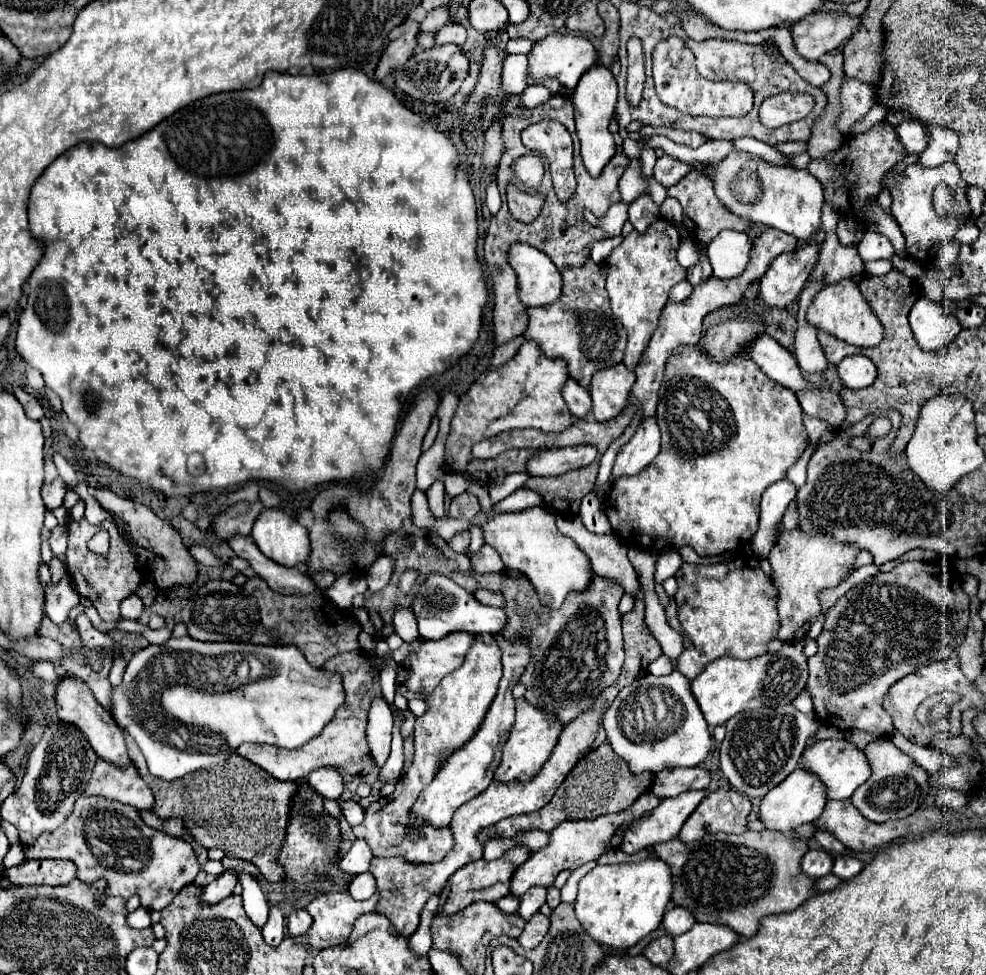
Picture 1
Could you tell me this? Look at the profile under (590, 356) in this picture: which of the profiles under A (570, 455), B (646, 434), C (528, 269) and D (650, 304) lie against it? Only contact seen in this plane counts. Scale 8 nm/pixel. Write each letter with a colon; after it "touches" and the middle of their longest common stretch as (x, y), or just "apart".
A: apart
B: apart
C: touches (556, 299)
D: touches (613, 312)

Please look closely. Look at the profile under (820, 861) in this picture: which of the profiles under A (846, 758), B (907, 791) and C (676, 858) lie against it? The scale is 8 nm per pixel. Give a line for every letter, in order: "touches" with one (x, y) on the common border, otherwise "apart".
A: apart
B: apart
C: touches (802, 869)

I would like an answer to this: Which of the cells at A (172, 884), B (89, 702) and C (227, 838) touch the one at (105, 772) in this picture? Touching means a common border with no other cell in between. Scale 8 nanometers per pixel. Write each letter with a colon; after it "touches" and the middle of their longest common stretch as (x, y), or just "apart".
A: touches (113, 799)
B: touches (114, 763)
C: touches (145, 783)

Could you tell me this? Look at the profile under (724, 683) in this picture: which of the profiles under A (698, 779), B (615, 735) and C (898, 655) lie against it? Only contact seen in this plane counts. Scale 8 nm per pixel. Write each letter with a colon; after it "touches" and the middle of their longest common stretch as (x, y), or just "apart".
A: apart
B: touches (698, 706)
C: touches (808, 674)

